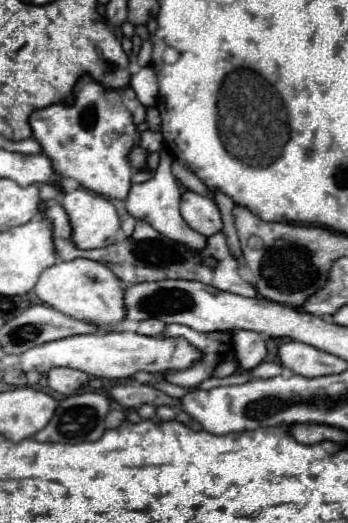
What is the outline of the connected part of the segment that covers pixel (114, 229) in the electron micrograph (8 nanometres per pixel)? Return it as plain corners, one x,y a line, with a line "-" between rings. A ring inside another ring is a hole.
76,189
66,193
60,205
70,217
74,243
80,249
106,247
116,241
116,235
120,233
120,215
110,199

